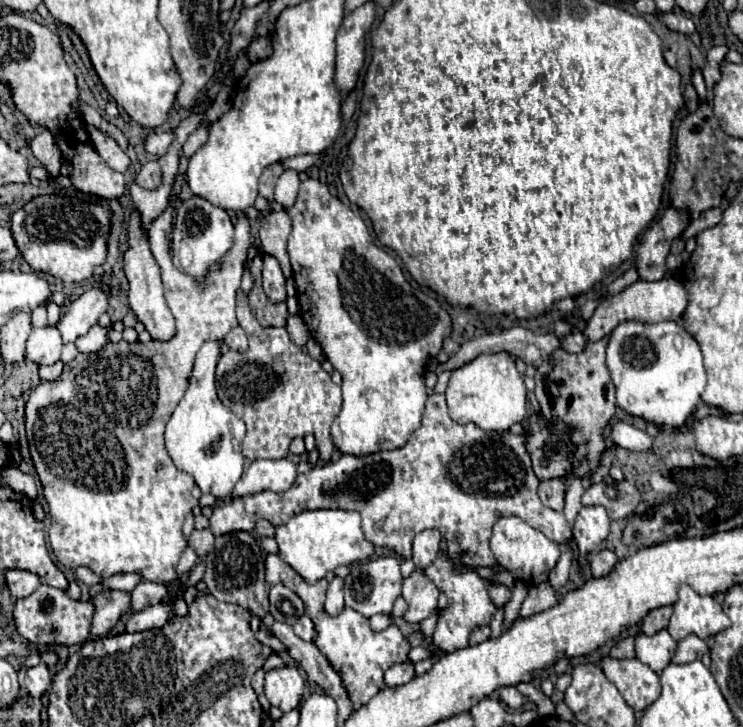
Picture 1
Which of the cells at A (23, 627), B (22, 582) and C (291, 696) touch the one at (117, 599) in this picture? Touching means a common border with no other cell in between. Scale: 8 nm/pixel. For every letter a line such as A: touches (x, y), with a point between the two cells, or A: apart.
A: touches (91, 616)
B: apart
C: apart

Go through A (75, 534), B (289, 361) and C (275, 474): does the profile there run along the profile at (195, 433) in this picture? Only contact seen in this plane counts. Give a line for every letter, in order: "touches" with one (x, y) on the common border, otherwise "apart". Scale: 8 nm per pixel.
A: touches (175, 408)
B: touches (230, 408)
C: touches (238, 481)

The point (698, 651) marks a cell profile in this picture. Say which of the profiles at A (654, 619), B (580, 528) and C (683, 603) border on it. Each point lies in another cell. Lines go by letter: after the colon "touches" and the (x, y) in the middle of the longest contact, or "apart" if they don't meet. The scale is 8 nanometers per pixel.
A: apart
B: apart
C: touches (695, 635)

